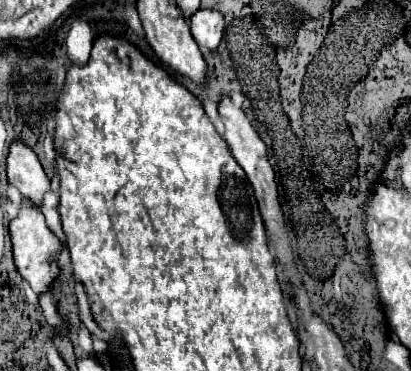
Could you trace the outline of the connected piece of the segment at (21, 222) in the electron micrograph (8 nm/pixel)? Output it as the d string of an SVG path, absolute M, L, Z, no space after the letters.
M26 201L22 203L22 209L16 219L10 223L10 237L12 237L12 247L14 247L14 263L18 267L18 273L22 279L32 287L36 295L44 295L50 291L52 283L60 275L60 267L56 265L56 257L62 249L60 239L48 229L44 215L40 209L32 209Z

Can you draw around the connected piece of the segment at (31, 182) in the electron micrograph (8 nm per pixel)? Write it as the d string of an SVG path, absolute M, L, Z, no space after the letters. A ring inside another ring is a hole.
M12 143L6 169L8 181L22 193L22 197L40 207L44 195L50 191L50 179L46 177L36 153L24 143Z

